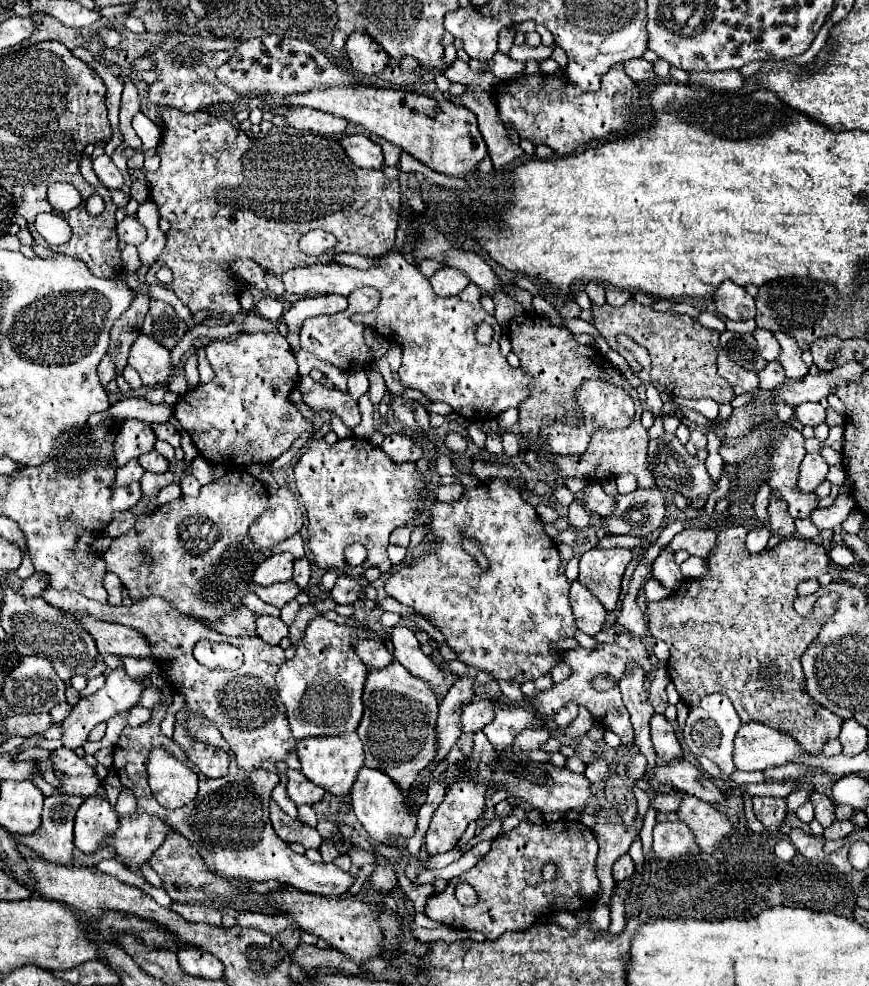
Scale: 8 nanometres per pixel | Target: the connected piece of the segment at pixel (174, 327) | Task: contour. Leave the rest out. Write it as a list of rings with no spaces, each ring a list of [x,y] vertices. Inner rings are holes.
[[[151,300],[151,308],[145,316],[145,334],[149,334],[161,346],[171,350],[185,336],[185,332],[187,332],[187,326],[177,316],[173,306],[161,300]]]

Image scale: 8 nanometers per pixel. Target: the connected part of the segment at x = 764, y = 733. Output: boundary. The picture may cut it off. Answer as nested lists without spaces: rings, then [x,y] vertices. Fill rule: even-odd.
[[[743,724],[735,736],[733,762],[737,770],[753,772],[783,766],[797,754],[805,754],[805,750],[791,736],[765,724]]]

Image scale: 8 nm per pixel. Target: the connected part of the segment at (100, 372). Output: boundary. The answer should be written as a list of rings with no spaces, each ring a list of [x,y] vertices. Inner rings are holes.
[[[105,356],[105,358],[101,360],[101,364],[97,366],[97,376],[99,376],[99,380],[101,380],[103,388],[107,386],[107,382],[109,382],[109,380],[113,380],[113,378],[115,378],[115,366],[113,366],[113,362],[109,360],[109,356]]]

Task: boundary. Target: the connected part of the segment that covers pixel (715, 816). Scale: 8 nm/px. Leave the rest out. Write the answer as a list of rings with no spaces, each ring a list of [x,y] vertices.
[[[687,794],[683,796],[681,806],[677,808],[677,814],[679,814],[679,820],[691,828],[691,832],[695,834],[697,846],[703,852],[715,852],[717,842],[723,836],[727,836],[731,830],[729,820],[717,808],[713,808],[713,804],[707,804]]]

